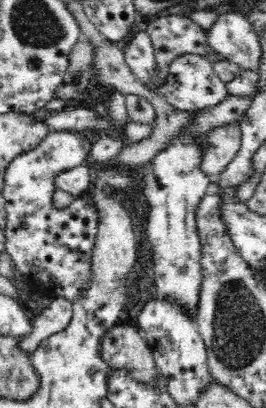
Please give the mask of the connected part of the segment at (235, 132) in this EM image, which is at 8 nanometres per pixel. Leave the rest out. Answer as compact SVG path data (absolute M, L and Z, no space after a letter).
M232 123L212 128L201 137L195 135L192 143L202 149L201 171L214 180L241 148L239 124Z

